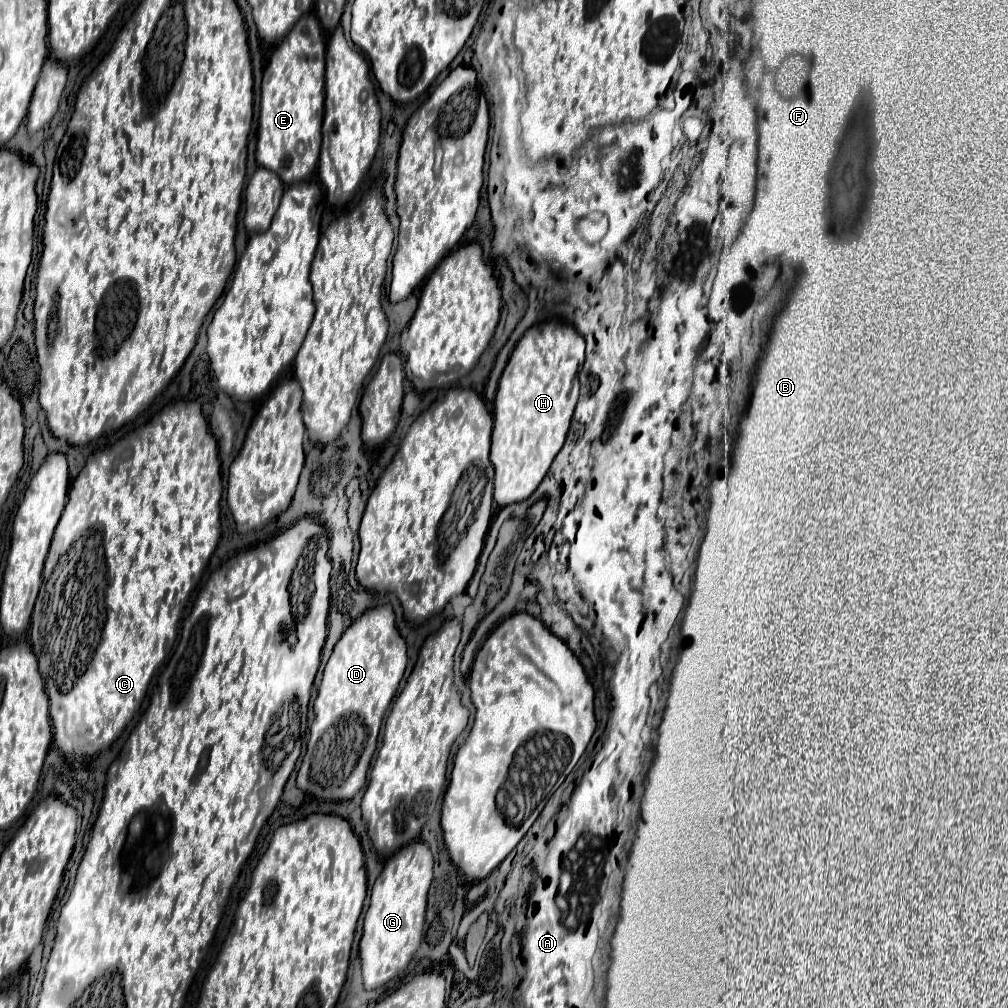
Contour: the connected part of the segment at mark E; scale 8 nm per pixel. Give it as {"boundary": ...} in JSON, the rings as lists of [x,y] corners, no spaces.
{"boundary":[[[308,13],[292,27],[284,41],[272,53],[264,75],[262,75],[262,97],[260,97],[260,119],[258,119],[258,165],[274,171],[284,183],[306,179],[318,163],[320,141],[322,141],[322,115],[324,115],[324,35],[316,15]]]}

